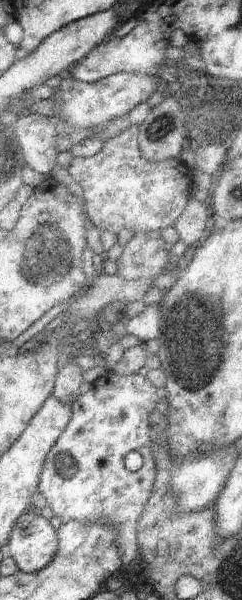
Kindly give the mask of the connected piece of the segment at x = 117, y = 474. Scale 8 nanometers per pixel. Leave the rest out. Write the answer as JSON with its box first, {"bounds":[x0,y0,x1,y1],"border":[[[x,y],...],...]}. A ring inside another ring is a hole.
{"bounds":[38,371,160,566],"border":[[[111,371],[108,375],[96,379],[92,385],[93,389],[80,394],[71,403],[71,419],[47,453],[38,492],[45,496],[45,501],[54,516],[59,517],[62,524],[71,520],[101,522],[119,531],[121,542],[118,543],[118,550],[124,566],[139,557],[137,521],[143,515],[145,504],[151,497],[151,489],[157,475],[158,468],[154,463],[154,454],[150,447],[157,430],[150,427],[149,414],[159,407],[160,400],[157,397],[157,388],[145,376],[138,373],[120,376]],[[130,451],[137,451],[143,458],[142,467],[134,472],[127,470],[123,463],[125,455]]]}

